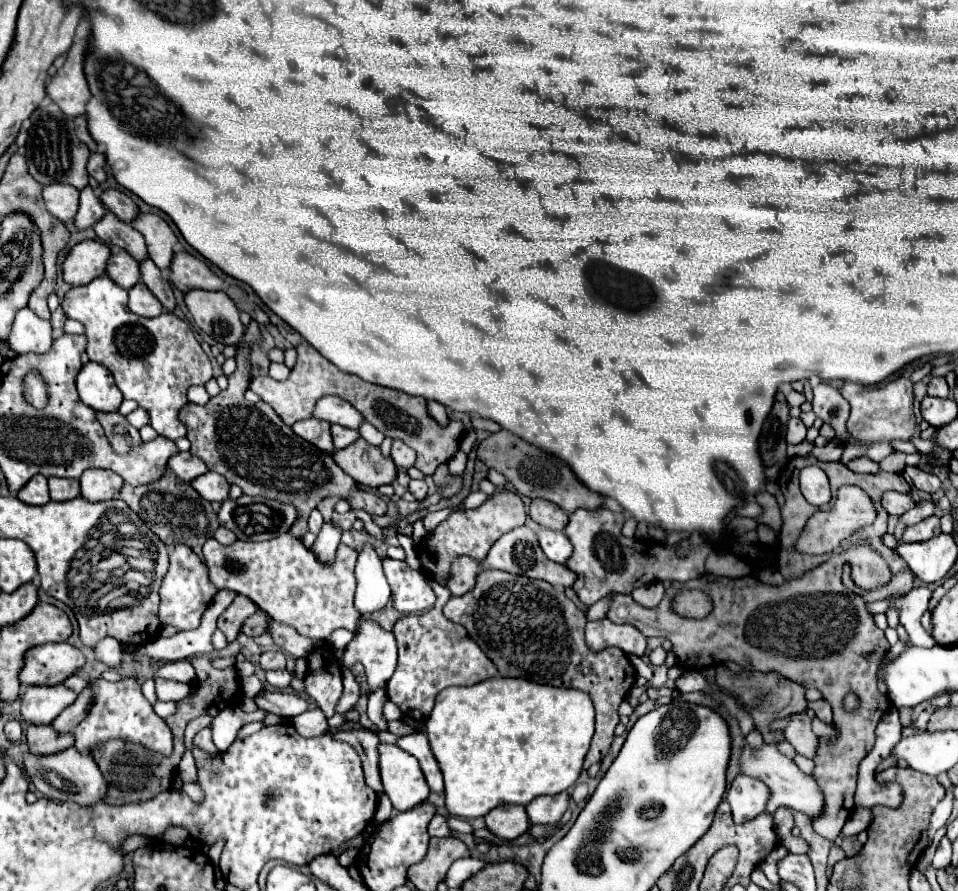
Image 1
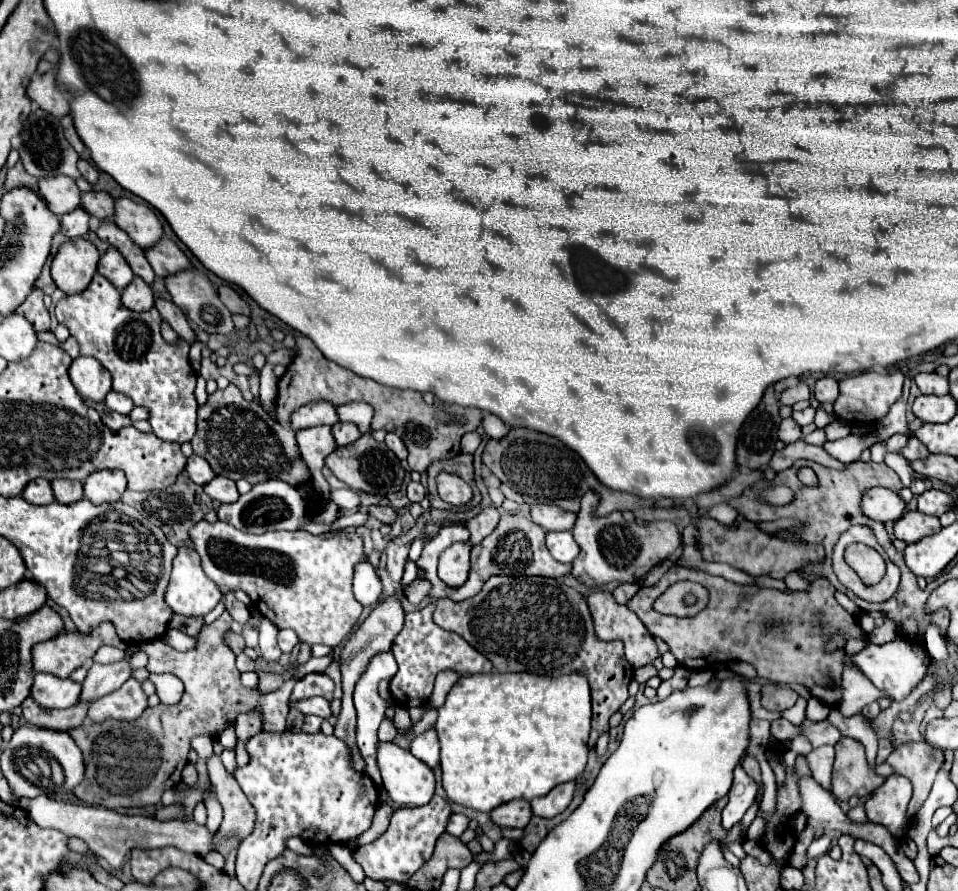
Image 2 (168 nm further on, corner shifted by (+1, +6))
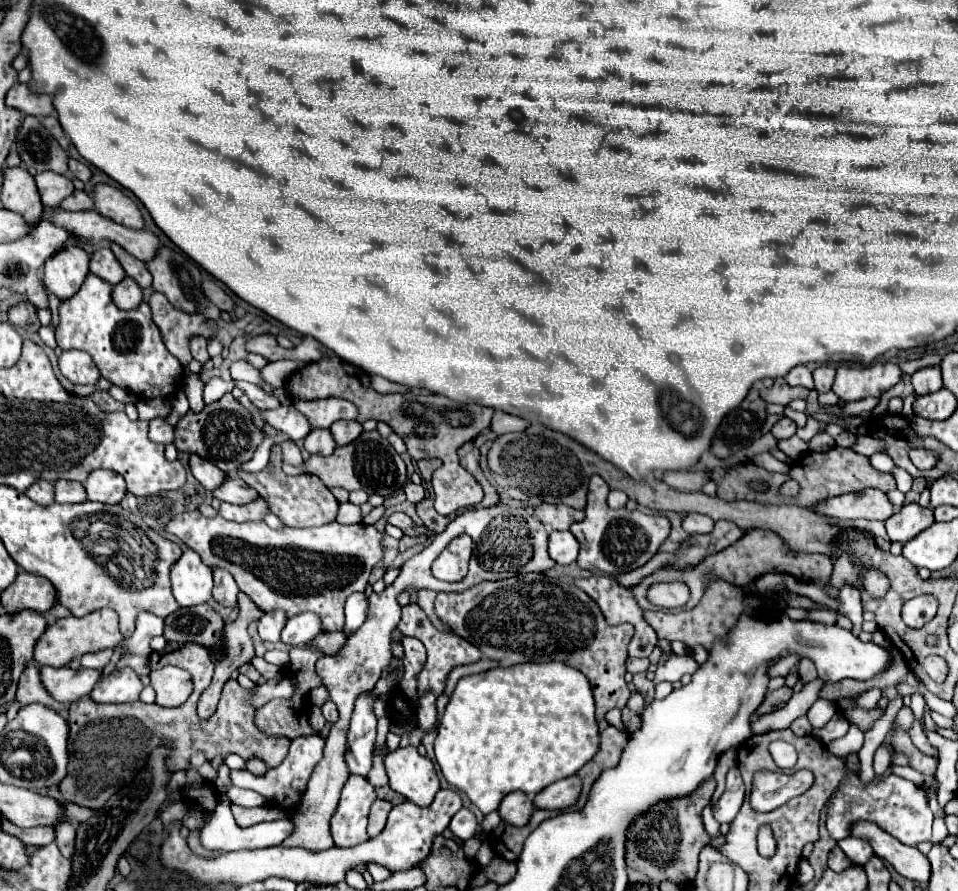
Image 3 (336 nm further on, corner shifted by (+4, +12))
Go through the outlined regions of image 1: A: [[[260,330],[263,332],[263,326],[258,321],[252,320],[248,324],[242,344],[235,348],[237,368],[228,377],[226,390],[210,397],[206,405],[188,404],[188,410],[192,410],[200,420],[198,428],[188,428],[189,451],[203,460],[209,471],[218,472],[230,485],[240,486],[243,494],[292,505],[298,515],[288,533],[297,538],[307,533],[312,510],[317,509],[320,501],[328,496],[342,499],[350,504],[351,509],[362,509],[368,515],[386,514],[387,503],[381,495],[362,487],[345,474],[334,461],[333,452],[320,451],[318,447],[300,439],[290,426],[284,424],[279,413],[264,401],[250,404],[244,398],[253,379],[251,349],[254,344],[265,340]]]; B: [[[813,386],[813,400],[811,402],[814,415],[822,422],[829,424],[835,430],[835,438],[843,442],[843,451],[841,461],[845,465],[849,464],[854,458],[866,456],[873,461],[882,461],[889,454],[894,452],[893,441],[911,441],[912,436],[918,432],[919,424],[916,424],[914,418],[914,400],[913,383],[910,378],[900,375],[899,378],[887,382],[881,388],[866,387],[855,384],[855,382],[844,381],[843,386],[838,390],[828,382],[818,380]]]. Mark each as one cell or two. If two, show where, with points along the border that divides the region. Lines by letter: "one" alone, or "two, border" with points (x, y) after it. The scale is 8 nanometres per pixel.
A: one
B: two, border (839, 390), (841, 396), (850, 406), (845, 424), (848, 439), (843, 443)

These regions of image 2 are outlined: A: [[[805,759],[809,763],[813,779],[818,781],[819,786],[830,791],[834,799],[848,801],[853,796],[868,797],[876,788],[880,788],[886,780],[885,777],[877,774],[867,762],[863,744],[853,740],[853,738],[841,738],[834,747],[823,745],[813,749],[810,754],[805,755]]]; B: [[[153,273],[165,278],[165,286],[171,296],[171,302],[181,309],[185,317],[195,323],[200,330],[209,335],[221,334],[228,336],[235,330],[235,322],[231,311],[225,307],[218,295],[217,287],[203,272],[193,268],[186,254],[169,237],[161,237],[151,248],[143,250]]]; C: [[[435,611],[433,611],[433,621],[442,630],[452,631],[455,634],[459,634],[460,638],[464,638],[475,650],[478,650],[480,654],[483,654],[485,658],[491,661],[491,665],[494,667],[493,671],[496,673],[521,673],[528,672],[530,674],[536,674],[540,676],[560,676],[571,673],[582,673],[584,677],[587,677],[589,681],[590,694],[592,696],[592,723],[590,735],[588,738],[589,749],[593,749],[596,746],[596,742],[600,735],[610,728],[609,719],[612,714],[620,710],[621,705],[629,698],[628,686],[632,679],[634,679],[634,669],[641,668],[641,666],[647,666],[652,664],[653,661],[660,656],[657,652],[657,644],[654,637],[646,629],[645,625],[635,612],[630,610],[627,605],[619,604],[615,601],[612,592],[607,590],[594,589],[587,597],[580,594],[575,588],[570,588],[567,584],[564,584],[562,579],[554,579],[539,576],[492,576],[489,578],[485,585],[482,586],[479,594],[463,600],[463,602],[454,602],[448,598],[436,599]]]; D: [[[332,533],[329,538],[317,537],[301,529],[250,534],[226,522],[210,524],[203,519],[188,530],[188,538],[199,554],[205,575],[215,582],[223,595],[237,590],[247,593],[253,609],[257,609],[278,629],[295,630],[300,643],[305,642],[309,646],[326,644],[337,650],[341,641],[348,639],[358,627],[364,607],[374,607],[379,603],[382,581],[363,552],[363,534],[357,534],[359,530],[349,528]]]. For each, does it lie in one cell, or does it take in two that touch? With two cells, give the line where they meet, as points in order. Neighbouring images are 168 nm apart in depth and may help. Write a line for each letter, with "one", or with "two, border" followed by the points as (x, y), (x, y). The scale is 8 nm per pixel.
A: two, border (834, 747), (831, 781), (829, 784), (830, 790)
B: two, border (191, 267), (188, 266), (164, 277)
C: two, border (586, 597), (594, 633), (604, 640), (618, 639), (623, 646), (624, 658), (633, 669)
D: two, border (366, 560), (361, 561), (354, 568), (351, 586), (354, 598), (364, 606)

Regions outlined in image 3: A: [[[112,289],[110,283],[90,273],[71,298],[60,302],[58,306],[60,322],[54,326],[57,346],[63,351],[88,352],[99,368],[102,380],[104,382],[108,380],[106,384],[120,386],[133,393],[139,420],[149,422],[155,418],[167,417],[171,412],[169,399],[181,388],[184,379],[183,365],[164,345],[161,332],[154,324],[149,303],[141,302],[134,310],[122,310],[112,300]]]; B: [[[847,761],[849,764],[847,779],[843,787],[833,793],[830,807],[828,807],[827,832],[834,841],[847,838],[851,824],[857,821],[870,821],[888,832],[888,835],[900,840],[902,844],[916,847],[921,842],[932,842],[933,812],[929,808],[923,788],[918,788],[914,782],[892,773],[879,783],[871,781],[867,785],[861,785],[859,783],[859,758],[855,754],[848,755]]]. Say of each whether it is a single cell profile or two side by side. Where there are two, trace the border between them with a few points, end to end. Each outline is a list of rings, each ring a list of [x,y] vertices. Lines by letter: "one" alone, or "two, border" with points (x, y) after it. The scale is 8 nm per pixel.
A: two, border (136, 400), (138, 398), (166, 398), (168, 400)
B: one

